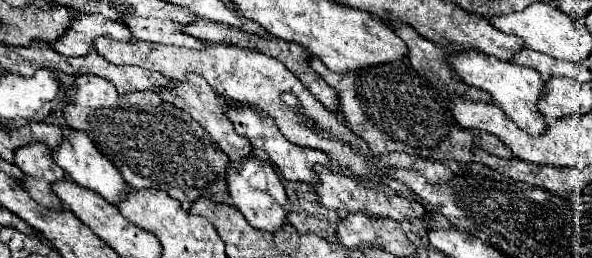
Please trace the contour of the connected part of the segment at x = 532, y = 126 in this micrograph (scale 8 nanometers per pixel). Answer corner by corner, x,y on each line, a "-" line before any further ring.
462,52
462,54
450,54
448,56
452,68
456,70
456,74
468,84
468,86
474,86
474,88
480,88
480,90
486,90
494,102
506,112
506,116
516,124
520,126
524,132
528,134
542,134
546,132
546,120
544,116
540,114
538,110
538,98
542,94
542,88
544,88
544,80
542,76
532,70
532,68
526,68
526,66
518,66
514,62
504,62
504,60
498,60
498,58
492,58
492,56
486,56
482,52

